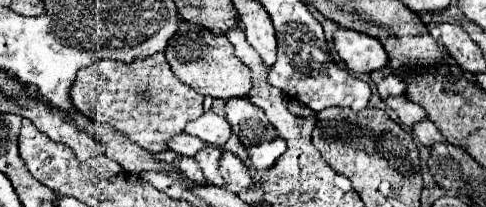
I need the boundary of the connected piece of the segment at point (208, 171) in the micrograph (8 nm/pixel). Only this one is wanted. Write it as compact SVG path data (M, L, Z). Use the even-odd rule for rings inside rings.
M208 147L208 149L202 149L194 155L194 159L198 161L200 169L204 171L204 177L212 183L212 185L218 185L222 187L224 181L220 177L220 171L218 171L218 161L220 161L220 155L222 151L218 147Z

